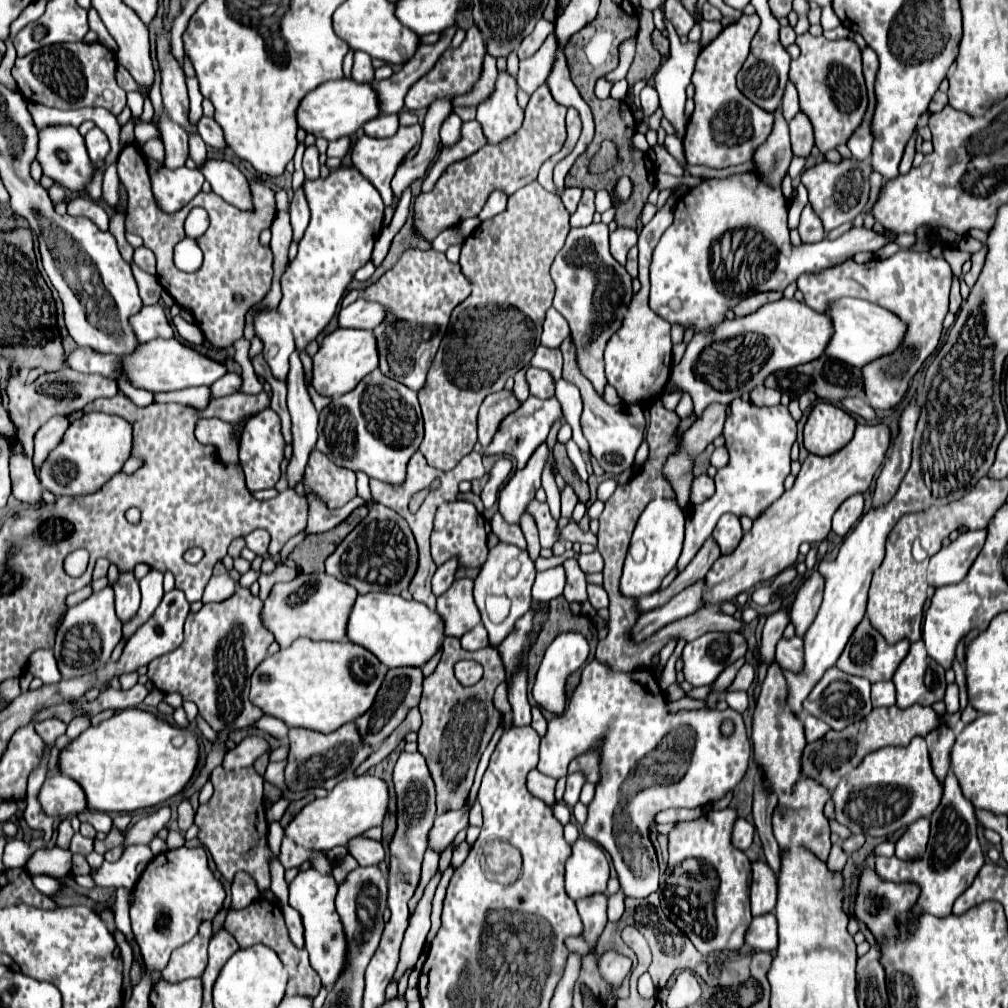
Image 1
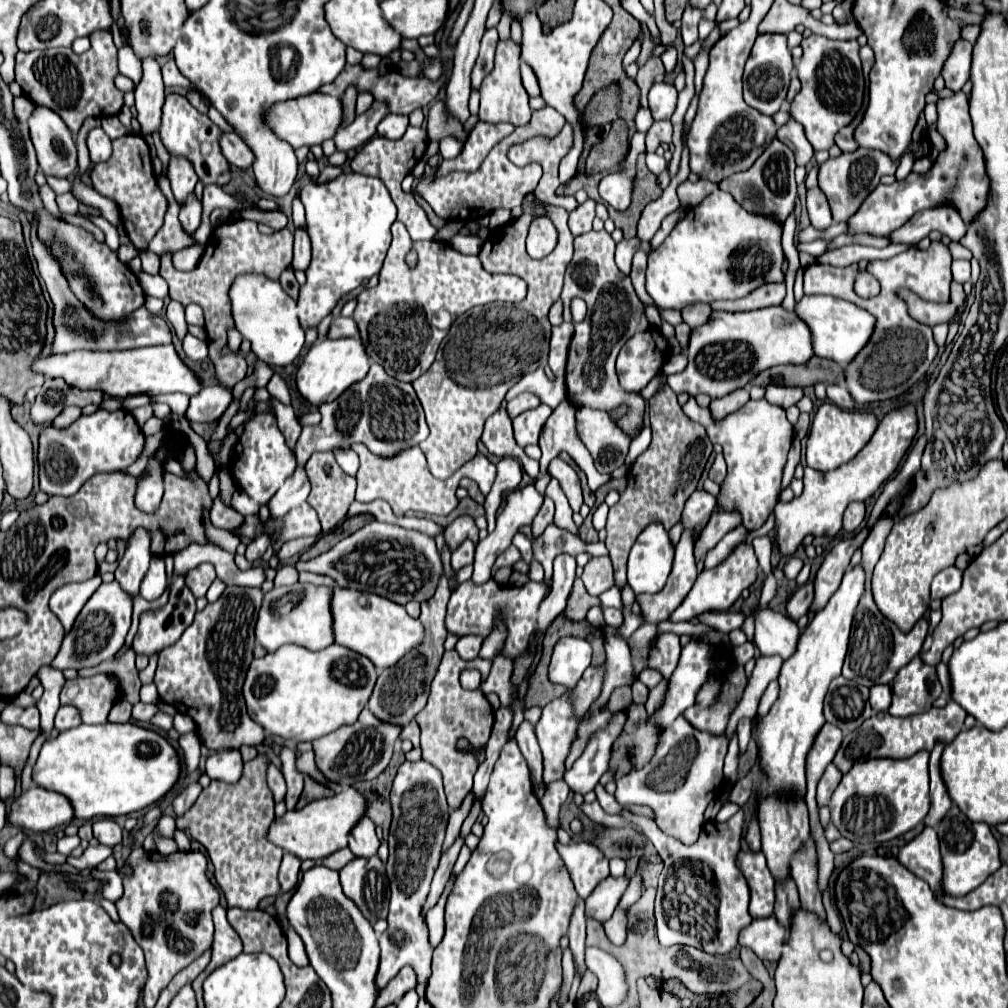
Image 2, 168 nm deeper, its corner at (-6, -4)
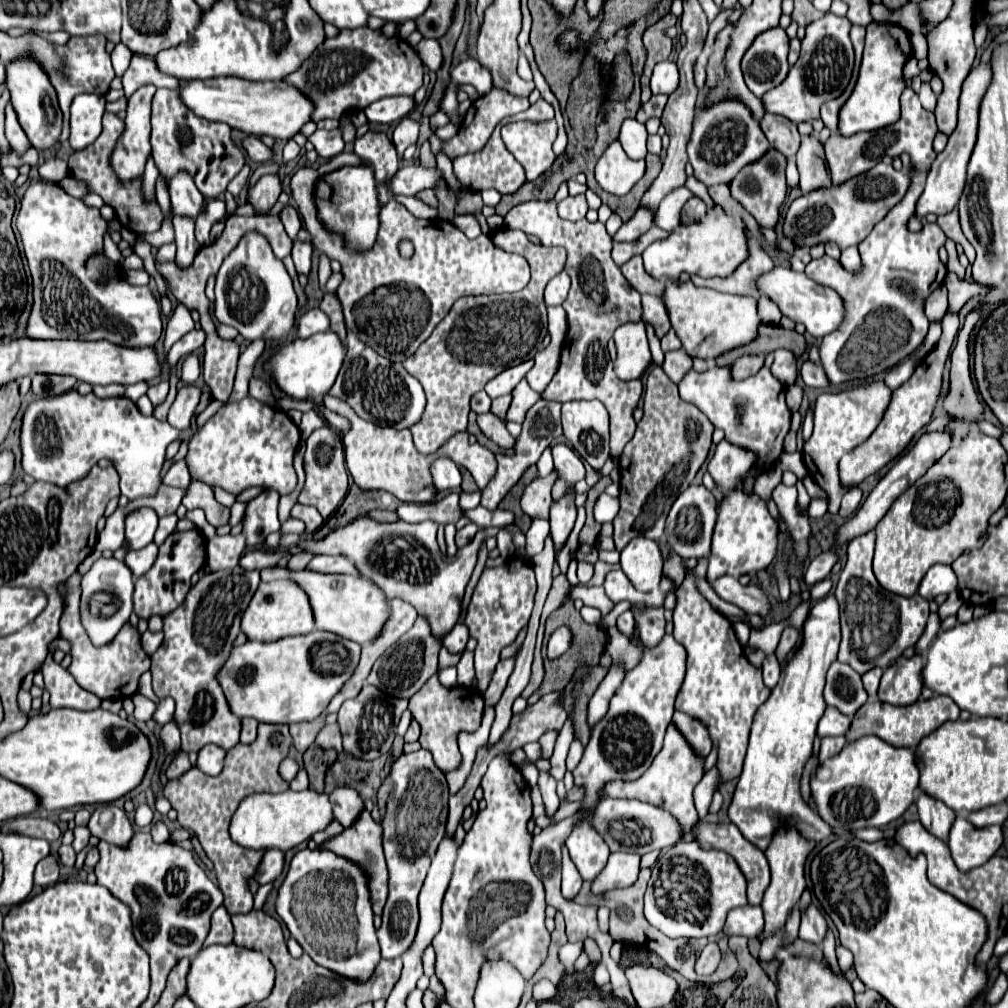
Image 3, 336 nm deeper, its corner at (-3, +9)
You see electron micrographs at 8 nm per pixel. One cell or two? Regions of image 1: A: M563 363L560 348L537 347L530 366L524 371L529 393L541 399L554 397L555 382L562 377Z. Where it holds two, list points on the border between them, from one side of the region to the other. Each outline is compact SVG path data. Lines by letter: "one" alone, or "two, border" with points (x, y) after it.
A: two, border (530, 365), (532, 364), (535, 367), (544, 369), (555, 381)

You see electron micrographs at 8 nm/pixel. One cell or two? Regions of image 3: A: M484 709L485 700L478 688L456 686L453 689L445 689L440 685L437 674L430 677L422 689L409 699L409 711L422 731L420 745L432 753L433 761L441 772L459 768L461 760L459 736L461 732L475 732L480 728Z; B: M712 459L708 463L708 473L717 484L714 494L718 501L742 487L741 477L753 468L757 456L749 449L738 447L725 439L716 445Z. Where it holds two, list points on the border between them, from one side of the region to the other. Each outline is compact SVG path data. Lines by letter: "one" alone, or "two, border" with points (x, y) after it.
A: one
B: one

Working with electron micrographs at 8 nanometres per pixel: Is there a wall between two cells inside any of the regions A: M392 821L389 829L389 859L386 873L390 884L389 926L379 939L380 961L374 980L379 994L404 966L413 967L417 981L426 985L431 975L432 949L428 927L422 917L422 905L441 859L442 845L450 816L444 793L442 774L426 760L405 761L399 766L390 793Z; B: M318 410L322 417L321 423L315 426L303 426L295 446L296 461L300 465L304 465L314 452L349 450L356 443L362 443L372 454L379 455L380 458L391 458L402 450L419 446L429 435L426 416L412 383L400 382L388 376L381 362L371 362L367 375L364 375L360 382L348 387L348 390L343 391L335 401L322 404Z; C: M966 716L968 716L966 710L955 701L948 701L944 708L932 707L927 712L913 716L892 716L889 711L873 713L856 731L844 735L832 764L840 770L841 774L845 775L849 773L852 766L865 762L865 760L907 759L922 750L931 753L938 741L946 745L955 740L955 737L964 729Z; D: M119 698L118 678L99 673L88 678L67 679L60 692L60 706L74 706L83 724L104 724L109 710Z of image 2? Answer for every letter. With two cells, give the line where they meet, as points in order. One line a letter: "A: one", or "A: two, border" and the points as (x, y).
A: one
B: one
C: one
D: one

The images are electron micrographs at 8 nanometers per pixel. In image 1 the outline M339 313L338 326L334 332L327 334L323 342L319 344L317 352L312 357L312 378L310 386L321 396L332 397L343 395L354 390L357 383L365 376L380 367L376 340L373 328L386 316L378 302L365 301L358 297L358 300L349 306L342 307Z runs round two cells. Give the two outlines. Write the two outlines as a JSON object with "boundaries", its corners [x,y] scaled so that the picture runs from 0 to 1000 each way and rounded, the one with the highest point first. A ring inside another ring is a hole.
{"boundaries":[[[[357,295],[346,304],[339,305],[335,311],[336,325],[363,328],[370,328],[383,313],[383,309],[375,303],[375,300],[362,299]]],[[[334,325],[324,331],[310,354],[308,383],[318,393],[340,392],[351,387],[354,380],[377,364],[373,337],[369,328]]]]}

